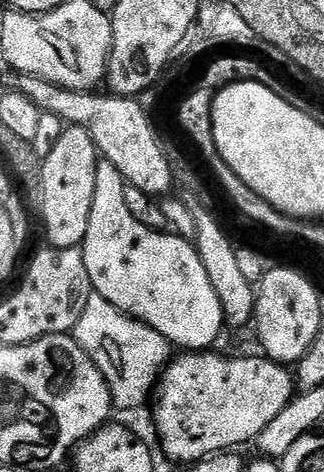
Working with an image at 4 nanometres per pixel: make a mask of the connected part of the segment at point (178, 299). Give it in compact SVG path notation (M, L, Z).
M104 160L98 161L97 175L95 176L95 200L91 200L91 216L87 220L87 236L80 247L83 252L83 260L87 260L87 276L91 276L93 289L96 293L103 295L115 308L128 314L129 317L137 319L138 322L146 322L151 328L155 328L155 332L162 334L174 347L181 346L177 348L185 352L208 351L212 347L209 345L220 336L221 330L223 331L225 317L223 316L223 308L219 304L219 296L215 296L215 288L211 288L211 280L207 280L207 268L203 268L203 260L199 260L197 247L188 237L176 232L152 230L139 224L139 220L135 220L135 216L131 216L131 211L127 208L126 185L124 176L119 172L119 168L115 168L115 164Z

